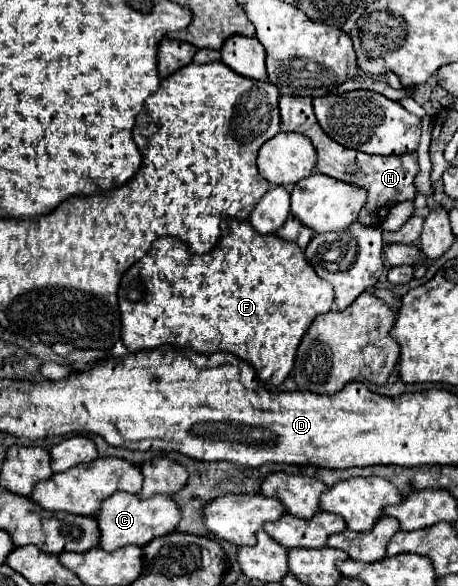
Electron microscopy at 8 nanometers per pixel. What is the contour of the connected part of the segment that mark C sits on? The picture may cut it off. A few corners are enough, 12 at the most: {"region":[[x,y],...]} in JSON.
{"region":[[118,491],[96,515],[100,547],[144,547],[174,533],[170,495]]}

